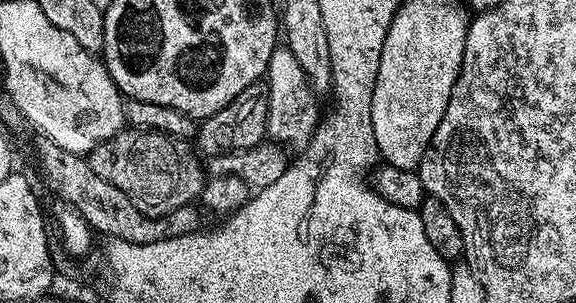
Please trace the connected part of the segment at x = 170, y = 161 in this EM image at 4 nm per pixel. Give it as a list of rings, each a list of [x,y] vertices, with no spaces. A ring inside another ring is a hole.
[[[131,126],[104,144],[97,145],[92,152],[86,153],[85,158],[93,174],[117,186],[117,190],[121,190],[121,194],[125,194],[129,202],[141,210],[141,214],[160,216],[169,214],[169,210],[177,206],[198,201],[203,195],[204,165],[203,168],[199,165],[200,157],[193,151],[192,145],[178,138],[175,134],[144,131]]]

